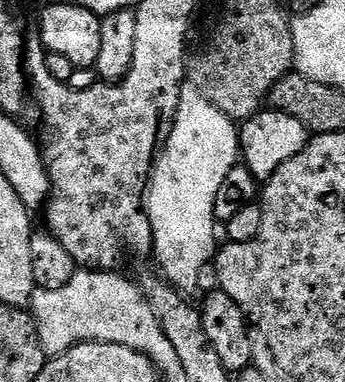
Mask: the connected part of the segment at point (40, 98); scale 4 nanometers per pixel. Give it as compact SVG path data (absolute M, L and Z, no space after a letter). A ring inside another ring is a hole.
M45 68L31 70L29 74L29 86L33 91L33 102L39 105L39 110L43 113L43 126L47 129L47 143L42 143L43 162L47 166L47 174L51 178L51 196L47 199L45 215L47 214L46 229L50 234L73 256L76 267L99 271L118 271L119 265L132 254L135 258L143 258L152 253L153 228L147 219L145 209L145 195L147 193L147 184L145 175L148 173L148 163L143 163L143 137L147 134L147 126L143 123L143 90L132 80L121 81L114 84L97 84L85 92L77 92L66 82L53 80ZM66 134L76 134L76 138L71 138L67 142Z

